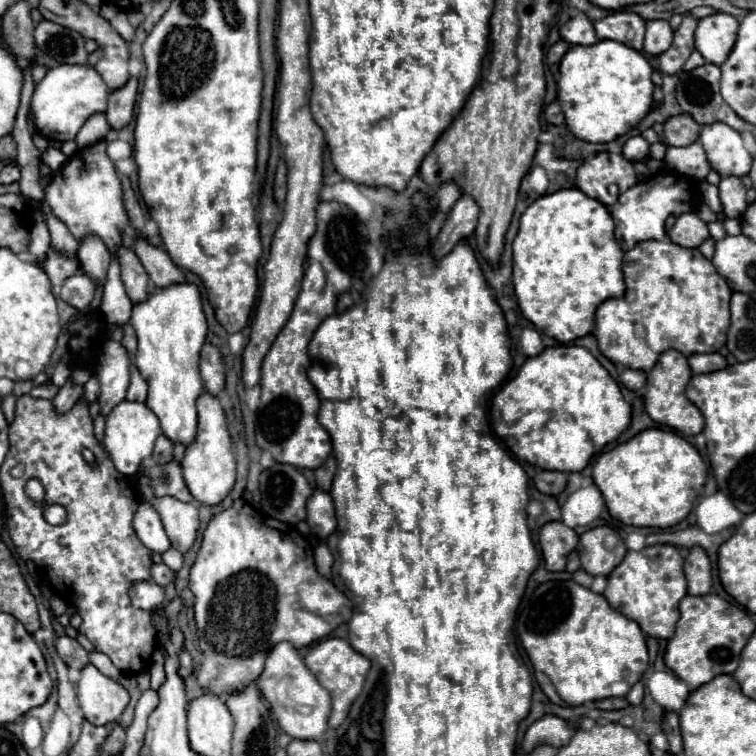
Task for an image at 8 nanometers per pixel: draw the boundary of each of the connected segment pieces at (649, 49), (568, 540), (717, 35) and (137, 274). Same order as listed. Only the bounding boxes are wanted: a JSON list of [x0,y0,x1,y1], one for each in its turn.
[[644,19,672,57],[540,521,578,571],[696,13,738,65],[118,247,148,303]]

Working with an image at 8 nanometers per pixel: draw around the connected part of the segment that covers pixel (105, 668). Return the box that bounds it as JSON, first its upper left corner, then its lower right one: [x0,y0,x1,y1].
[90,651,120,681]

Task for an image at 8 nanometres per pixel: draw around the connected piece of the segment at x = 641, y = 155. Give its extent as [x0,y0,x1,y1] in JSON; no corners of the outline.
[622,135,650,163]

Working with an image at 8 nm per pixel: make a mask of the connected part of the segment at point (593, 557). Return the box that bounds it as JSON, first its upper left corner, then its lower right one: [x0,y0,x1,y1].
[576,525,626,575]

